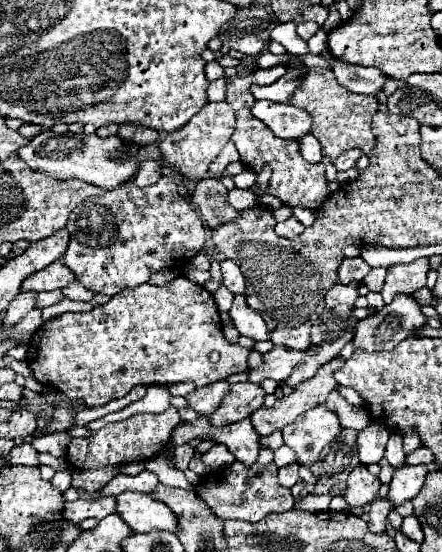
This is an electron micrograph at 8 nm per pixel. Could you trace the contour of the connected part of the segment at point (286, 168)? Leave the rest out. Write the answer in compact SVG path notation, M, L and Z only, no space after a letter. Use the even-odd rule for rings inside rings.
M273 66L269 70L259 70L257 68L249 76L237 76L233 80L229 80L225 100L227 100L227 104L231 104L231 108L235 110L235 116L237 116L237 128L235 128L235 134L233 134L231 140L233 140L237 152L241 156L241 162L245 166L249 166L253 172L261 172L261 168L265 164L269 164L273 168L267 194L279 198L285 206L319 208L329 196L329 188L327 188L327 180L325 180L325 164L305 162L303 156L299 154L299 140L277 138L269 130L267 124L253 118L253 114L251 114L251 106L253 106L255 98L251 96L249 86L251 84L273 84L275 80L279 80L285 74L285 70L287 70L285 66Z

